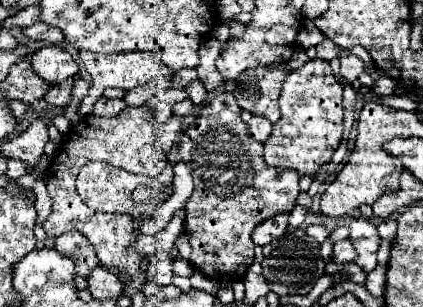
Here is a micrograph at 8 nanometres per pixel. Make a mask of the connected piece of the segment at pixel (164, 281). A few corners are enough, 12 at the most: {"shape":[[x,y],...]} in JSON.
{"shape":[[169,250],[159,252],[147,266],[147,278],[159,286],[173,280]]}

